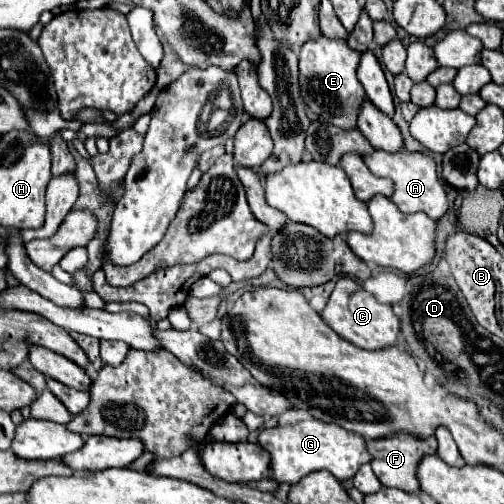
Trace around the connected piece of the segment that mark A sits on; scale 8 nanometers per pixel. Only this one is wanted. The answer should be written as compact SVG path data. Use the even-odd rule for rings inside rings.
M374 150L372 154L364 156L364 162L370 166L370 170L376 176L384 176L384 178L390 178L394 182L394 192L392 192L390 200L400 208L400 212L404 212L404 214L424 212L432 220L438 220L448 210L448 200L446 200L444 186L438 180L436 164L428 154L408 152L408 150L400 150L400 152Z

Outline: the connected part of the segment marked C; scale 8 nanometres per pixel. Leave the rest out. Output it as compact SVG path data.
M340 278L336 282L336 286L328 298L328 304L322 310L322 320L336 334L340 334L340 338L344 338L364 350L380 350L386 346L394 346L398 332L400 332L400 320L392 312L392 306L378 302L370 292L366 292L352 278Z

